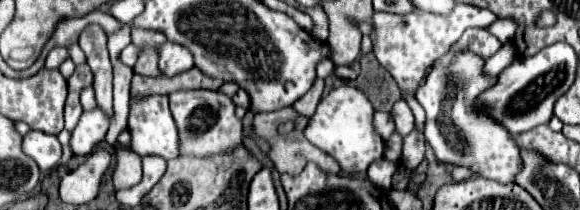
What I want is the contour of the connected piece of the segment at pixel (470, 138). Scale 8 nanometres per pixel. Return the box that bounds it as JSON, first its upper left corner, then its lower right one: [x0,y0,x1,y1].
[416,52,522,184]

